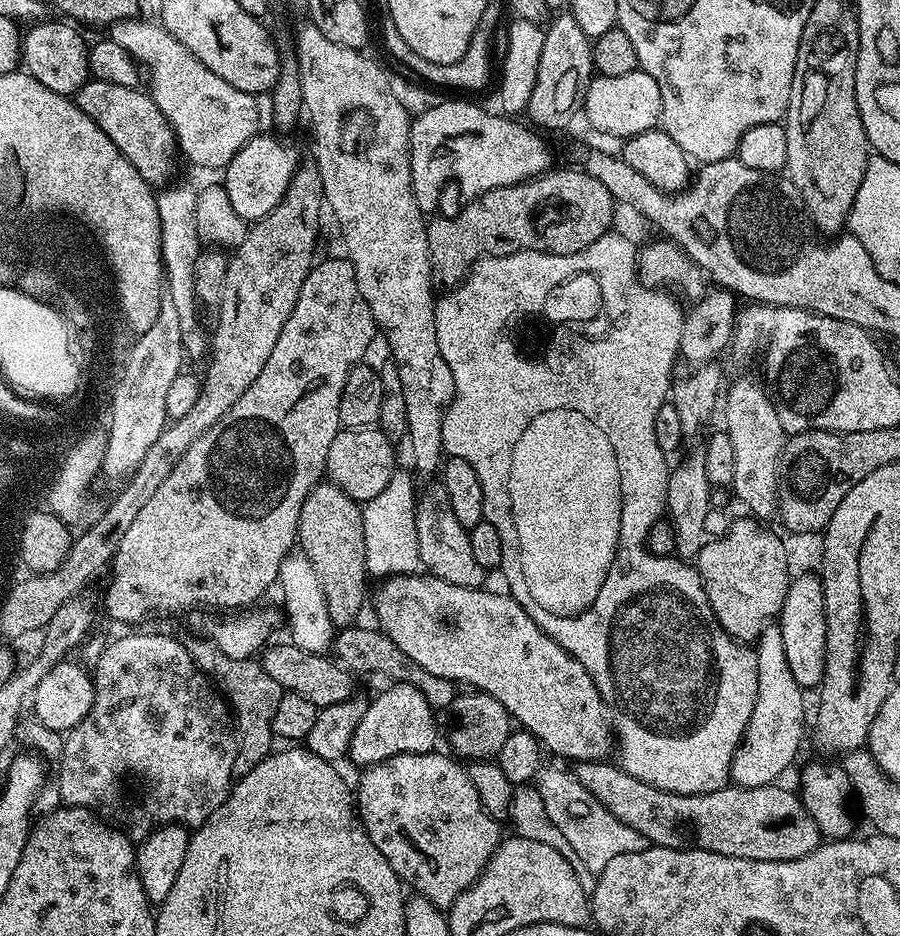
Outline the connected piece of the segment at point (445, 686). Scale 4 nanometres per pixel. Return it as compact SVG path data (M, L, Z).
M349 626L339 629L334 641L335 659L349 672L353 674L377 672L380 676L389 676L389 681L410 683L418 690L422 690L426 702L430 702L430 706L434 710L441 710L440 708L446 707L448 703L448 707L453 703L453 681L442 678L438 674L430 674L422 666L418 666L387 634L380 631L379 627L356 627Z

